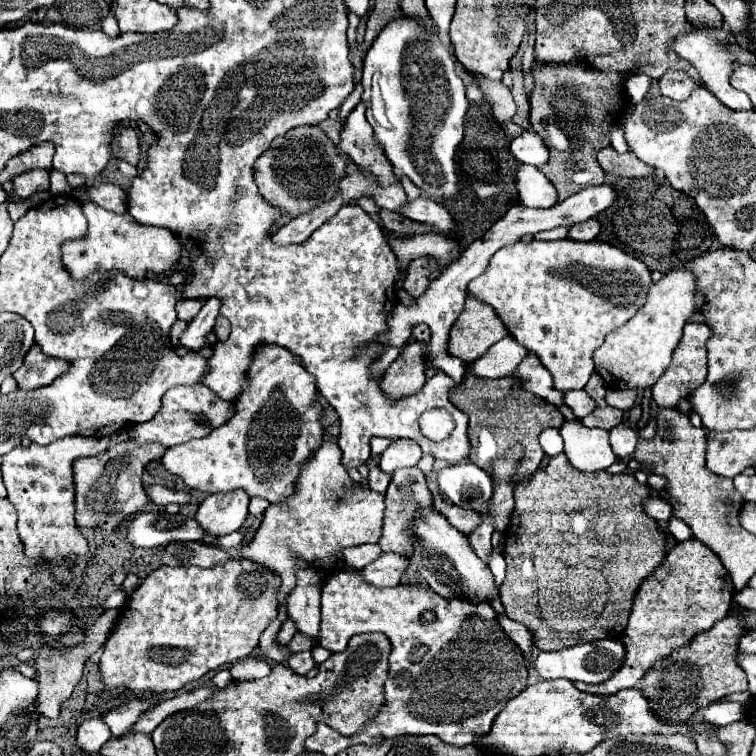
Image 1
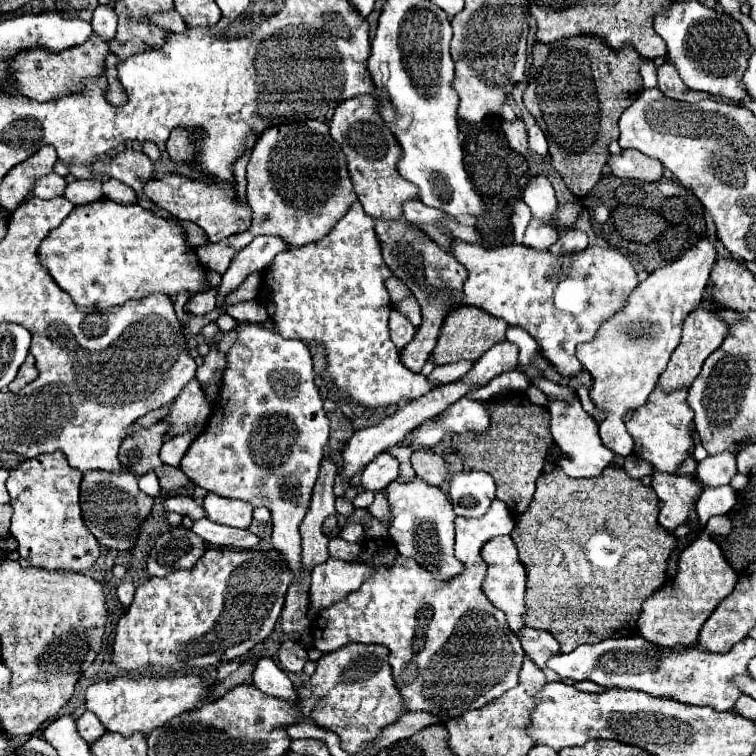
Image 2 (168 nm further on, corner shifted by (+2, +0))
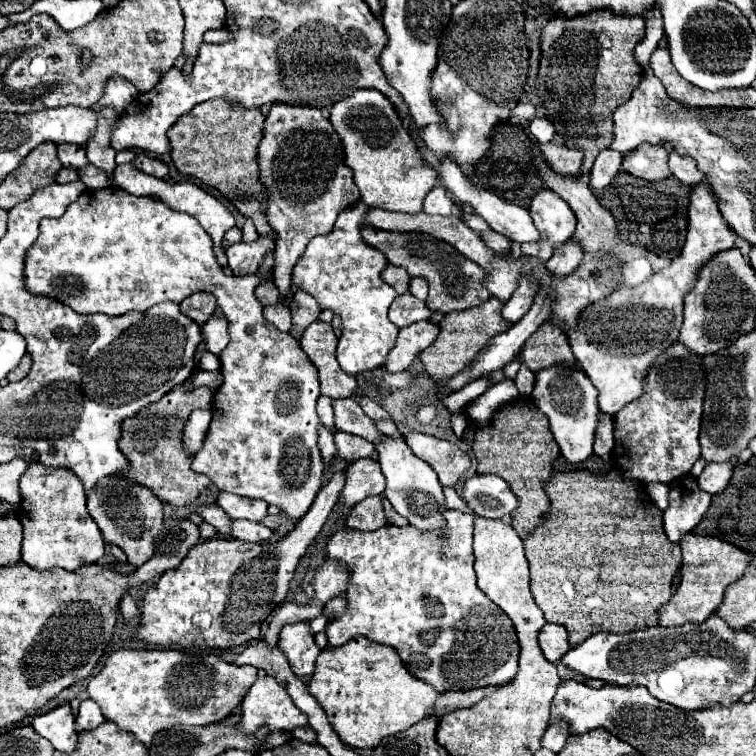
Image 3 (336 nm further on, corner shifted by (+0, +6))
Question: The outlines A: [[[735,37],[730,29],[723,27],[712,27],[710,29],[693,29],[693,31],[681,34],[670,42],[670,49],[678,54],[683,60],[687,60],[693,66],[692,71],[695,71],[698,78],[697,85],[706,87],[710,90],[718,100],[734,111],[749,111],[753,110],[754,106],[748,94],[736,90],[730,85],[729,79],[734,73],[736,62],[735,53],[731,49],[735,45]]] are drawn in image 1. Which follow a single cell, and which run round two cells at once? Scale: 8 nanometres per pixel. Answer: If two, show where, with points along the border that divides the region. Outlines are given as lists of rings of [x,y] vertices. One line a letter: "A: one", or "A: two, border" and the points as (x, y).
A: one

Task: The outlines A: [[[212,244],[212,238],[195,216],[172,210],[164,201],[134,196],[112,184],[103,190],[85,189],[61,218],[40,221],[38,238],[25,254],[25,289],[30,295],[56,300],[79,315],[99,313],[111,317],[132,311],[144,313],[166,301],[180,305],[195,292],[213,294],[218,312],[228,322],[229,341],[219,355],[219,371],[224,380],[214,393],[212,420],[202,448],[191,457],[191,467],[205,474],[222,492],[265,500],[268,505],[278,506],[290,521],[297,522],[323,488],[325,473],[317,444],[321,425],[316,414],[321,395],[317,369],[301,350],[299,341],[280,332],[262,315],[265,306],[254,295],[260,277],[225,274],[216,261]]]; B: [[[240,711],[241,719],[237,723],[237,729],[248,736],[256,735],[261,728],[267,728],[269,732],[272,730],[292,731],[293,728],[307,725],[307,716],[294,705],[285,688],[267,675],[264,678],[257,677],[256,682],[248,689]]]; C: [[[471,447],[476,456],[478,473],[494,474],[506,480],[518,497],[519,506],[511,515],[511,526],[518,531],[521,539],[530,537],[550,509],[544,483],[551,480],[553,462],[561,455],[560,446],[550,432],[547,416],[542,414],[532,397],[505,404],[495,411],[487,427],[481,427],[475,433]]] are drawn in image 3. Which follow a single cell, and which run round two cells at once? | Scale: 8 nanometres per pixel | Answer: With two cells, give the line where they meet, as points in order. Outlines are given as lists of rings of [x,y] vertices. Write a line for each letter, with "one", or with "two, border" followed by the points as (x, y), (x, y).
A: one
B: one
C: one

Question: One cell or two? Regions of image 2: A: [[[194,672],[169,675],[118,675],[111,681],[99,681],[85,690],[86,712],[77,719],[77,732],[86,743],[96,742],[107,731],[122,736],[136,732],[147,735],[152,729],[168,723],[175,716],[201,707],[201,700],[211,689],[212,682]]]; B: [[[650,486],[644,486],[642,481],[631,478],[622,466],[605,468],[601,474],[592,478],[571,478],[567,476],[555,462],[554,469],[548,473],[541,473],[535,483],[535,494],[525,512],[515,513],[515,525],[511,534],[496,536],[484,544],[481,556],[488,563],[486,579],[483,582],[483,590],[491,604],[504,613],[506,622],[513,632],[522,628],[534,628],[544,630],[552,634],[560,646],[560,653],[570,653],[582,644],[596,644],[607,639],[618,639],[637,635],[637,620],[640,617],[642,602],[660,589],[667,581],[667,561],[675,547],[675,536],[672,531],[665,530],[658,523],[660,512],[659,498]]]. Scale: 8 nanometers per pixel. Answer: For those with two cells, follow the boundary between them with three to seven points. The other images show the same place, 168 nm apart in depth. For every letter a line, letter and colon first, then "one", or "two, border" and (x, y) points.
A: two, border (87, 710), (91, 711), (107, 730)
B: two, border (509, 535), (515, 544), (518, 559), (524, 568), (525, 611), (522, 618), (525, 626)

